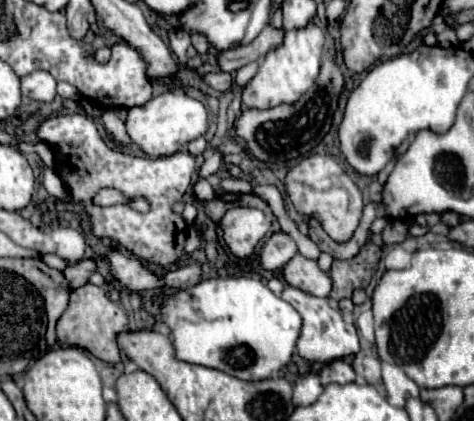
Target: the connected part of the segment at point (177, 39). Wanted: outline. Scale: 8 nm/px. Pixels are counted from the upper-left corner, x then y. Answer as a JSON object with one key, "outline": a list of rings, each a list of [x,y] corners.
{"outline":[[[168,30],[168,40],[170,40],[170,48],[172,52],[178,56],[178,60],[182,64],[186,64],[186,48],[190,46],[190,34],[184,30]]]}

